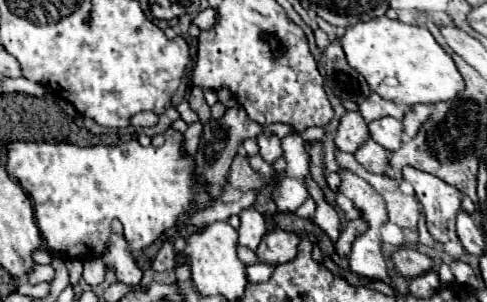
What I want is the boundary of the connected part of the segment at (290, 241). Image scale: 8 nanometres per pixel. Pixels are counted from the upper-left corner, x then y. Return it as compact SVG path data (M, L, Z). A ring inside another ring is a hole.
M273 230L267 232L261 240L261 246L255 250L259 262L265 262L269 266L277 266L283 262L289 262L297 256L297 244L299 236L285 232L285 230Z

